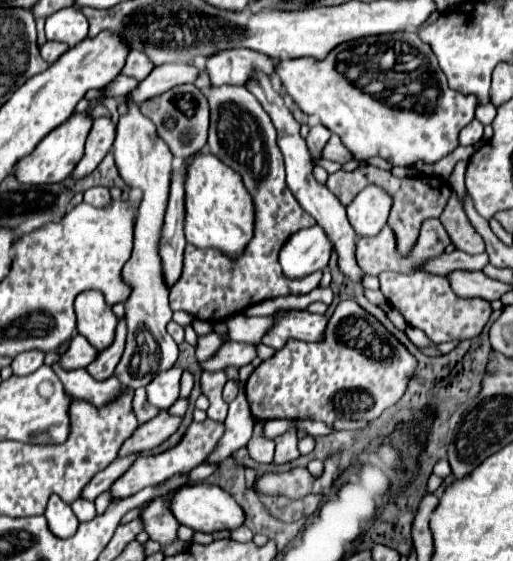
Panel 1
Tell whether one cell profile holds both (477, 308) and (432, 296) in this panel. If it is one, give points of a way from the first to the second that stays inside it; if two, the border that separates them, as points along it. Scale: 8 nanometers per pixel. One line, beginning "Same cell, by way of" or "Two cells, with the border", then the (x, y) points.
Same cell, by way of (456, 305)

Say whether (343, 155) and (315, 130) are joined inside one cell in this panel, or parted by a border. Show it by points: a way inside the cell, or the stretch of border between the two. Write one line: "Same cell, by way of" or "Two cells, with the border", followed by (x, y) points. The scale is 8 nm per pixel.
Two cells, with the border (321, 158), (324, 147), (326, 146), (326, 143), (328, 143), (330, 137), (333, 134)

